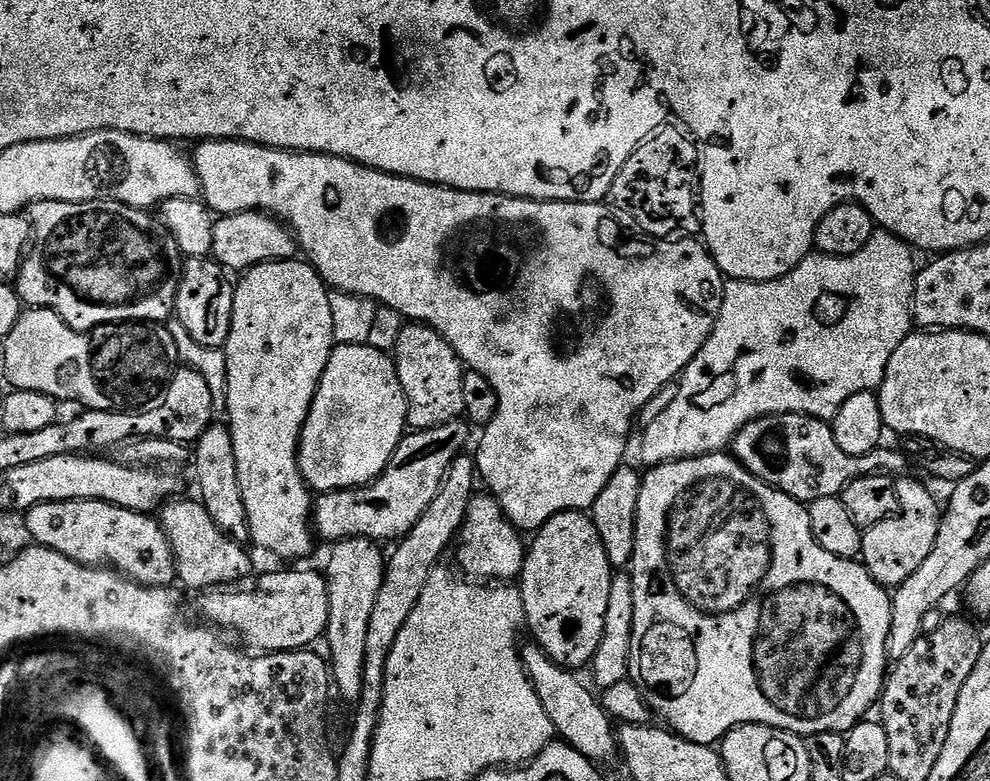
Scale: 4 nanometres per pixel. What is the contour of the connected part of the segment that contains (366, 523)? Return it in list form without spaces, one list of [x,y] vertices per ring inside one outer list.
[[[463,419],[451,420],[437,428],[409,431],[377,480],[361,488],[343,488],[315,497],[310,512],[315,535],[327,542],[350,538],[377,542],[403,540],[418,518],[426,514],[426,506],[434,502],[434,494],[438,494],[450,466],[467,449],[464,447],[468,444],[468,431],[469,425]]]

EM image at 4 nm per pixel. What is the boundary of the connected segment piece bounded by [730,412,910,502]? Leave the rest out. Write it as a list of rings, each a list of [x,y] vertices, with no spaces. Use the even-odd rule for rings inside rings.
[[[793,412],[751,420],[736,435],[730,448],[736,461],[750,475],[801,502],[840,496],[847,484],[863,476],[904,474],[907,473],[904,471],[909,471],[910,468],[903,451],[896,449],[895,452],[887,446],[878,447],[865,456],[848,456],[842,450],[842,446],[834,442],[832,425],[829,421]]]

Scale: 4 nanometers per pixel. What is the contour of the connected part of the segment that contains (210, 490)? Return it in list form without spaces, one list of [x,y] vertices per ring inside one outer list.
[[[214,422],[200,435],[194,444],[194,464],[196,460],[196,480],[200,483],[199,499],[206,506],[210,518],[228,536],[244,542],[249,539],[250,525],[244,505],[244,486],[238,482],[238,462],[236,461],[236,437],[231,428]]]

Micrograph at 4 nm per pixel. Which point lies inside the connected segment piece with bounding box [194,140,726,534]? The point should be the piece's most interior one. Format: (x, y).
(577, 323)

